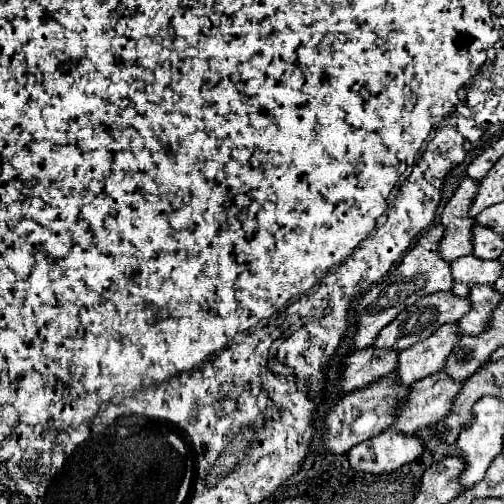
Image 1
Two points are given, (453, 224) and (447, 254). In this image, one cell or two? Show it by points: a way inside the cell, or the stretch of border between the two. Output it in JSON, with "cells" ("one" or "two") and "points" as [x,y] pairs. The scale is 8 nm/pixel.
{"cells":"one","points":[[450,239]]}

